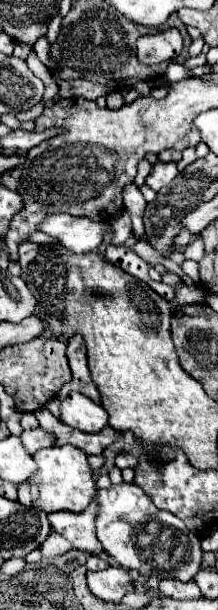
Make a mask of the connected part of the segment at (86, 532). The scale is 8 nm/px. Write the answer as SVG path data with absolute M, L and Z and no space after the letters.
M94 499L82 513L58 511L58 513L50 513L48 521L52 531L66 537L74 549L94 553L94 551L102 551L102 545L96 537L96 527L94 527L96 513L98 513L98 503Z

